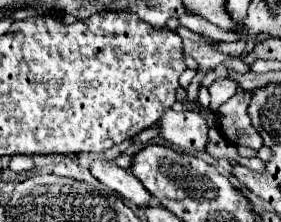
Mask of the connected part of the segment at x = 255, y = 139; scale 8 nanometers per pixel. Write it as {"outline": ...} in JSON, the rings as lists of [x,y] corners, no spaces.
{"outline":[[[252,92],[234,94],[230,100],[224,102],[224,106],[220,106],[220,110],[216,112],[216,120],[220,120],[218,130],[222,128],[222,136],[226,142],[258,150],[262,146],[262,138],[256,134],[246,114],[250,100]]]}

